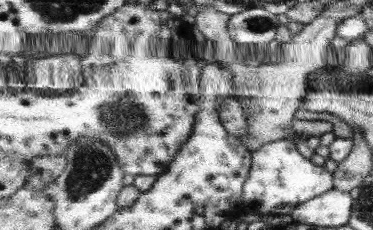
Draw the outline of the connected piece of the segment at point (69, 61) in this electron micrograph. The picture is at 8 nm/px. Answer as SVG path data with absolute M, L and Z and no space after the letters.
M69 53L28 61L25 65L27 89L52 97L78 89L82 86L80 58L81 56Z

